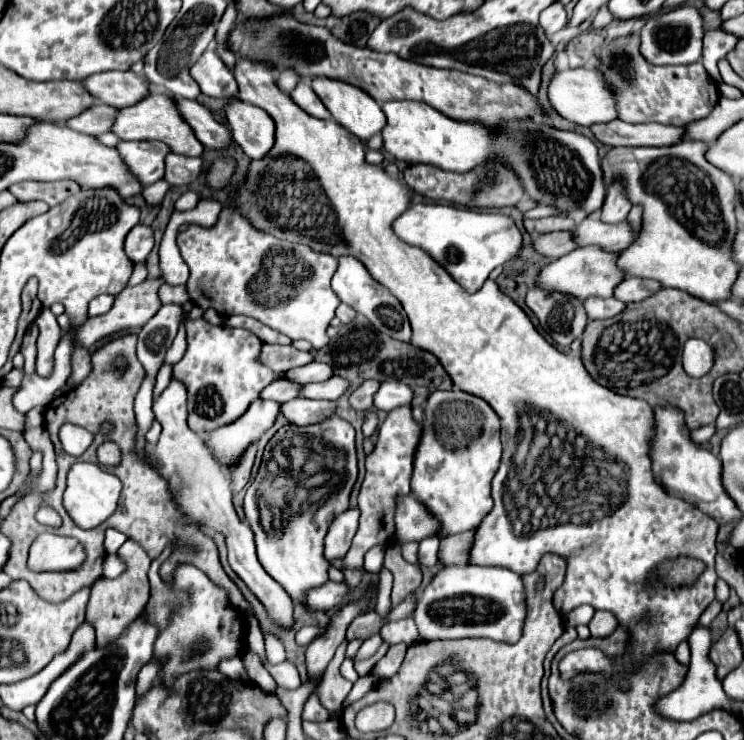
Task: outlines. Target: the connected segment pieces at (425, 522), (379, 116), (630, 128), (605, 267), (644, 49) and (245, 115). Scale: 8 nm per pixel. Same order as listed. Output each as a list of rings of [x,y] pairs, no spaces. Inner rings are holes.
[[[412,496],[396,498],[396,538],[398,542],[420,542],[426,536],[438,534],[438,520]]]
[[[314,78],[312,80],[312,90],[318,92],[318,98],[322,100],[322,104],[326,106],[326,110],[334,116],[334,120],[344,126],[350,134],[358,136],[362,142],[370,140],[374,134],[378,134],[384,124],[386,124],[386,116],[380,110],[380,106],[360,88],[350,86],[346,82],[336,82],[336,80],[328,80],[328,78]]]
[[[610,120],[590,126],[596,140],[606,146],[672,146],[682,140],[682,128],[664,124],[626,124]]]
[[[584,246],[576,248],[570,254],[564,254],[562,258],[550,262],[544,266],[536,276],[536,286],[542,286],[544,290],[560,292],[560,294],[574,294],[574,298],[586,300],[590,296],[608,298],[614,292],[614,286],[624,278],[624,274],[616,268],[616,254],[604,252],[598,246]]]
[[[680,6],[644,24],[640,32],[640,38],[642,38],[640,52],[650,64],[656,64],[656,66],[692,64],[692,62],[698,62],[702,56],[702,36],[704,36],[704,28],[702,28],[702,18],[698,10],[690,6]]]
[[[234,100],[226,106],[234,140],[250,158],[264,158],[274,146],[274,120],[258,106]]]

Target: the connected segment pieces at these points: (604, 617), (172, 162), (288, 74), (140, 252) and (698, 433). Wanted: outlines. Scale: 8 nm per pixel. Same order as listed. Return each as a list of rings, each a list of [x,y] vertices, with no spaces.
[[[596,610],[588,626],[590,626],[590,632],[592,632],[594,638],[604,638],[604,636],[608,636],[618,626],[618,620],[610,612]]]
[[[178,154],[166,156],[164,180],[170,186],[188,186],[200,172],[202,172],[200,158],[188,158],[188,156],[178,156]]]
[[[284,70],[284,72],[280,72],[278,78],[276,78],[276,86],[278,86],[282,92],[292,92],[296,84],[298,84],[298,76],[296,76],[292,70]]]
[[[136,224],[128,236],[126,236],[126,242],[124,242],[124,252],[126,256],[138,264],[138,262],[144,262],[150,254],[150,250],[154,248],[154,234],[152,234],[152,228],[146,226],[146,224]]]
[[[704,426],[704,428],[694,430],[694,432],[690,432],[690,434],[692,434],[692,436],[690,436],[690,438],[692,438],[692,442],[702,446],[702,444],[704,444],[704,442],[708,442],[708,440],[710,440],[710,436],[714,434],[714,426]]]

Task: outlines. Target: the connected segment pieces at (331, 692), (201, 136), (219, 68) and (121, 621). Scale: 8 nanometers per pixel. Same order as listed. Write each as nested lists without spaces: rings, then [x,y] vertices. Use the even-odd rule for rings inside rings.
[[[345,640],[338,646],[334,658],[330,660],[330,664],[322,676],[322,682],[316,688],[316,694],[322,702],[322,706],[326,706],[330,710],[330,720],[340,720],[342,710],[336,710],[336,708],[342,708],[342,704],[352,688],[352,684],[346,678],[342,678],[342,674],[338,670],[344,660],[344,650],[346,650],[348,643],[349,641]]]
[[[176,98],[176,108],[180,110],[182,118],[190,124],[196,138],[208,146],[208,148],[222,148],[230,142],[230,130],[216,122],[212,112],[204,106],[200,106],[196,100]]]
[[[208,48],[202,58],[190,68],[190,76],[198,82],[202,94],[212,98],[230,98],[238,92],[232,70],[224,66],[212,48]]]
[[[126,540],[122,544],[122,548],[118,550],[118,556],[124,562],[126,570],[114,580],[100,578],[92,586],[94,594],[90,592],[90,602],[86,608],[86,620],[90,620],[96,628],[96,644],[98,646],[104,646],[112,638],[116,638],[146,608],[146,604],[150,600],[150,586],[148,586],[146,572],[148,572],[148,566],[152,560],[148,558],[148,554],[134,540]]]

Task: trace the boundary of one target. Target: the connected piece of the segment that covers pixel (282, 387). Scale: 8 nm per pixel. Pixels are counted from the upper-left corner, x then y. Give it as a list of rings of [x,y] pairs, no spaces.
[[[274,380],[272,384],[268,384],[268,386],[262,390],[260,398],[270,398],[270,400],[280,402],[280,404],[286,402],[286,400],[292,400],[292,398],[298,396],[300,384],[294,384],[294,382],[290,382],[290,384],[292,384],[292,388],[286,388],[288,384],[280,384],[278,380]]]

